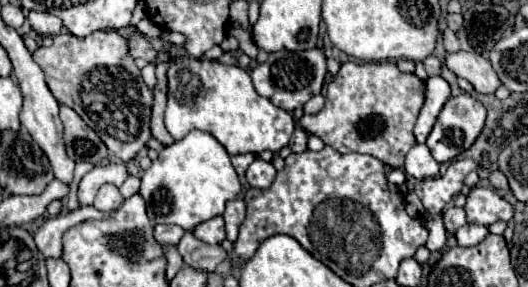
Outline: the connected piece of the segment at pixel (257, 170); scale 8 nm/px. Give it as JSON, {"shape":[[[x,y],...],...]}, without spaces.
{"shape":[[[255,159],[249,169],[247,169],[247,183],[255,189],[269,189],[271,183],[275,181],[275,167],[269,163],[269,161],[261,161],[261,159]]]}

